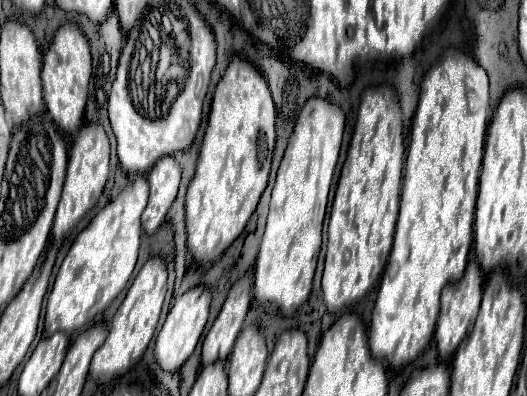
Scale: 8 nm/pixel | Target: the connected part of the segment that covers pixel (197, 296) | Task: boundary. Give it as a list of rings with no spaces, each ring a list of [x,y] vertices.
[[[197,286],[191,292],[185,292],[181,298],[175,300],[175,304],[173,304],[171,312],[167,314],[167,320],[155,340],[155,360],[165,372],[177,372],[185,364],[185,360],[193,354],[193,350],[203,334],[203,328],[207,324],[209,302],[211,302],[211,292],[205,290],[203,286]]]

